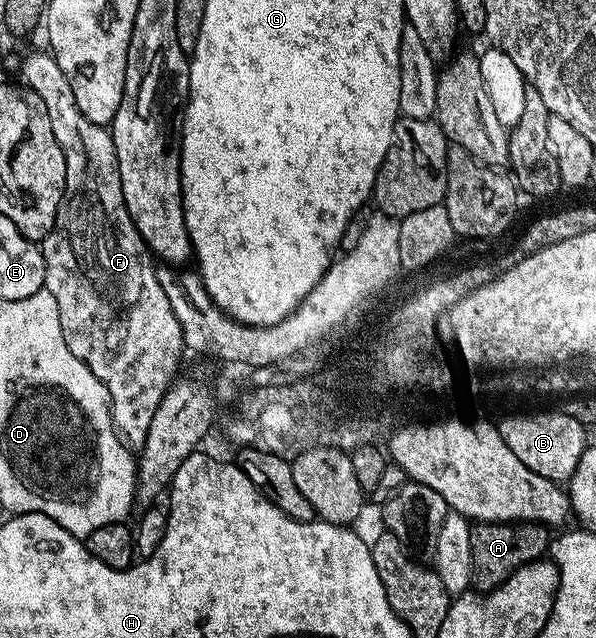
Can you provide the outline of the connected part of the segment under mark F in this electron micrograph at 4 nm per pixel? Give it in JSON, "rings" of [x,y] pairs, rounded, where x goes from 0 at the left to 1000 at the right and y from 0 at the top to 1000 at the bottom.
{"rings":[[[70,78],[70,82],[52,83],[35,100],[35,119],[34,124],[42,136],[59,141],[59,147],[65,147],[65,154],[72,154],[72,166],[79,166],[79,180],[86,185],[86,204],[92,204],[92,216],[106,235],[106,248],[109,249],[109,290],[106,292],[106,310],[99,317],[99,329],[92,342],[92,354],[65,382],[76,406],[76,453],[92,466],[92,475],[99,480],[99,511],[106,511],[106,536],[112,536],[112,549],[119,549],[119,555],[126,555],[126,561],[139,566],[153,580],[153,586],[159,586],[159,592],[166,592],[166,599],[173,599],[173,605],[180,605],[183,641],[190,646],[190,668],[211,697],[218,704],[230,705],[247,687],[253,655],[260,655],[260,643],[267,643],[267,630],[273,624],[273,618],[299,588],[297,575],[304,571],[304,552],[307,553],[300,498],[294,498],[287,476],[280,473],[280,461],[263,436],[258,403],[245,389],[220,335],[213,335],[213,323],[206,317],[206,285],[200,285],[200,254],[193,248],[193,223],[188,205],[178,196],[153,191],[153,185],[139,185],[139,172],[133,172],[133,166],[126,166],[126,147],[119,141],[119,129],[112,129],[112,116],[106,116],[106,110],[99,110],[99,97],[92,97],[92,91],[81,80]]]}

